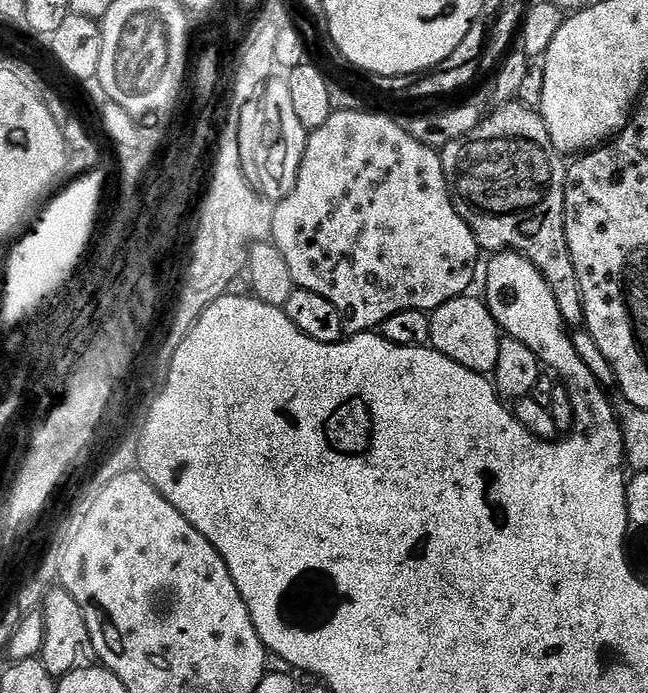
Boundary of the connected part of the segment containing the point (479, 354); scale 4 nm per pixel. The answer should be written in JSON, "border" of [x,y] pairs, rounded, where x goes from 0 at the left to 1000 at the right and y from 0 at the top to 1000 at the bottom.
{"border":[[[728,424],[708,427],[701,430],[696,439],[676,442],[673,449],[665,452],[664,460],[665,501],[676,504],[688,517],[701,517],[701,522],[719,528],[719,534],[764,538],[775,481],[772,469],[756,453],[745,431],[733,433]]]}

